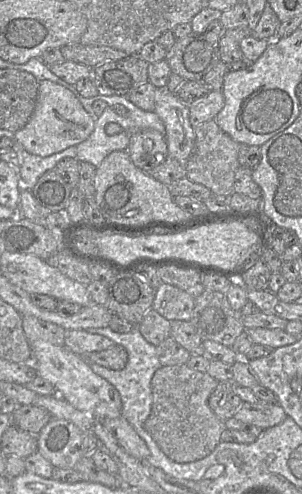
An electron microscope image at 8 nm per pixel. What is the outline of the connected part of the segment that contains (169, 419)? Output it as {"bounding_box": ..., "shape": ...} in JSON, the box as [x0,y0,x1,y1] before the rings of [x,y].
{"bounding_box":[144,364,227,464],"shape":[[[186,364],[161,366],[151,380],[152,409],[144,423],[146,431],[159,446],[164,455],[179,464],[198,461],[209,454],[221,442],[221,435],[227,429],[225,422],[220,420],[209,407],[209,398],[217,387],[218,381],[207,372],[191,369]]]}

